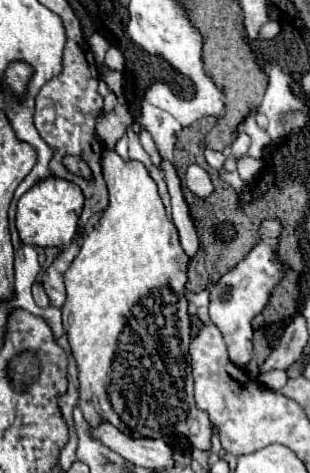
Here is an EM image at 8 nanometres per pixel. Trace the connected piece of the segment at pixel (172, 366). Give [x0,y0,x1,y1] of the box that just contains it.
[62,150,212,452]

